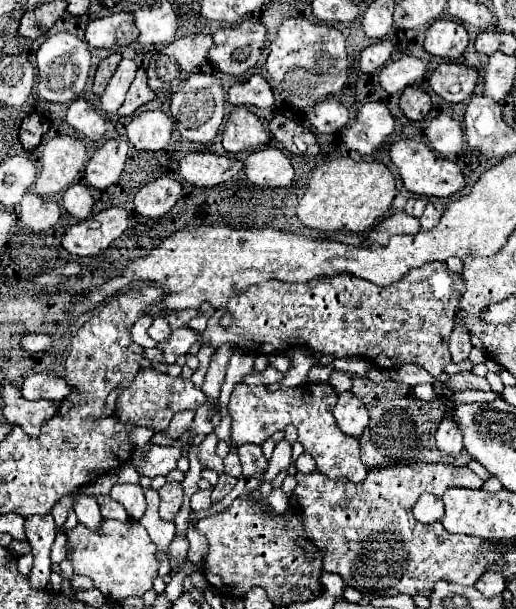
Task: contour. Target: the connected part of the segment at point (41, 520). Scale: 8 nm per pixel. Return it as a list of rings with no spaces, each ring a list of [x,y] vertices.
[[[50,514],[46,516],[28,516],[24,524],[24,534],[32,546],[34,568],[30,572],[32,588],[44,588],[50,576],[50,548],[56,538],[56,524]]]

